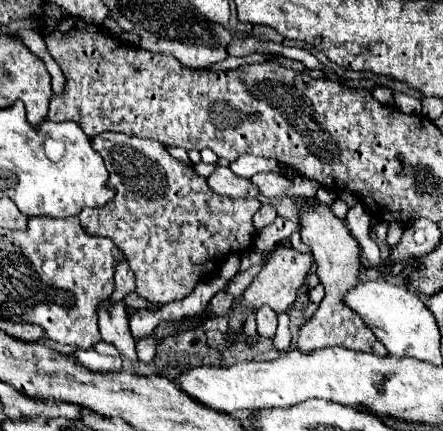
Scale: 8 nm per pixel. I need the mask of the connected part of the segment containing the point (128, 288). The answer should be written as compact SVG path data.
M122 260L116 266L116 274L114 274L114 292L112 292L112 300L124 300L128 292L134 292L134 278L132 278L132 270L128 268L128 264Z

